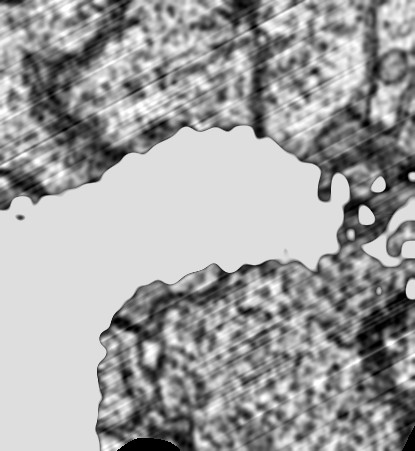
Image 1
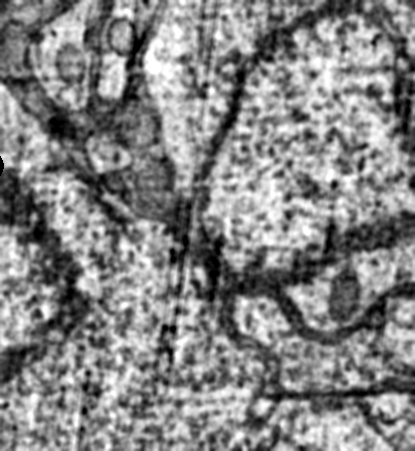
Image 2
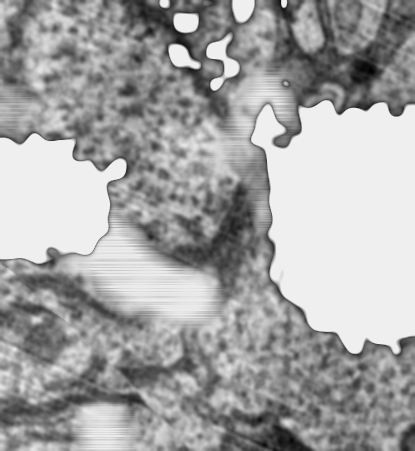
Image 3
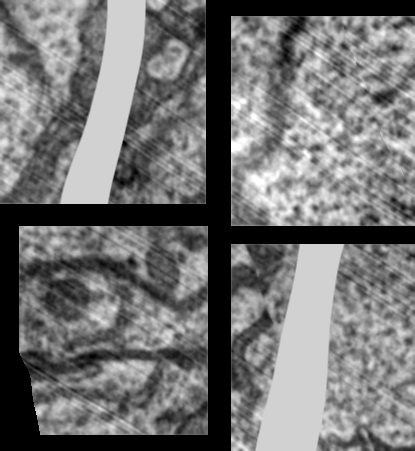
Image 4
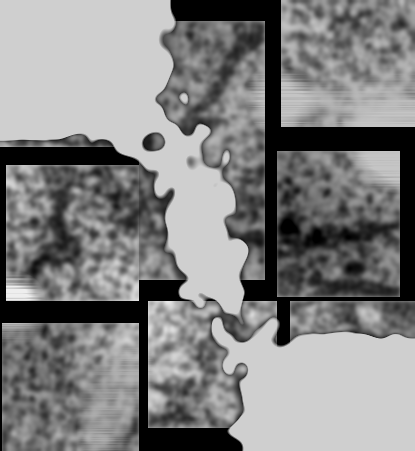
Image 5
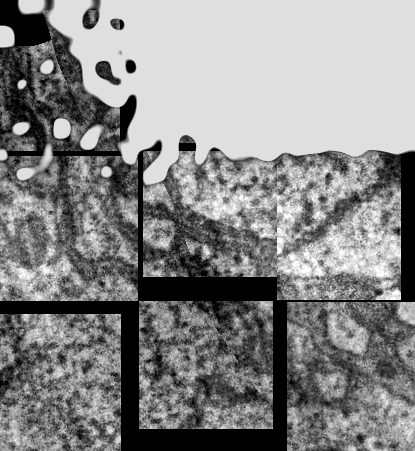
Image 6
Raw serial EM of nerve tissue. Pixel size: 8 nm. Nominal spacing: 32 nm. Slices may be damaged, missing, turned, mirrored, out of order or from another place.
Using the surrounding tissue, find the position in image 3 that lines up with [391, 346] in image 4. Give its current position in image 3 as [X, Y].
[312, 350]

